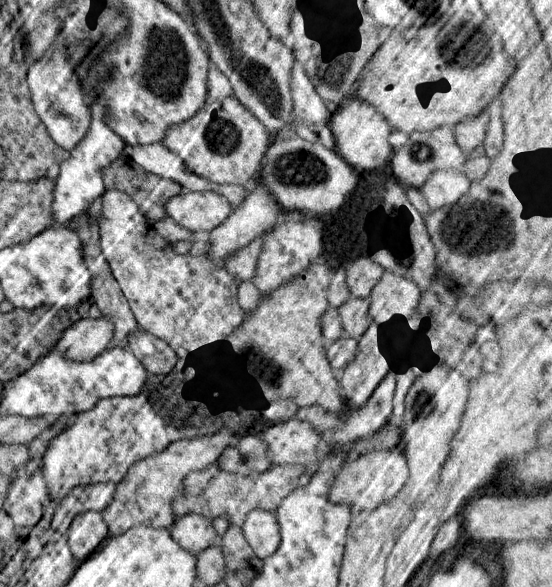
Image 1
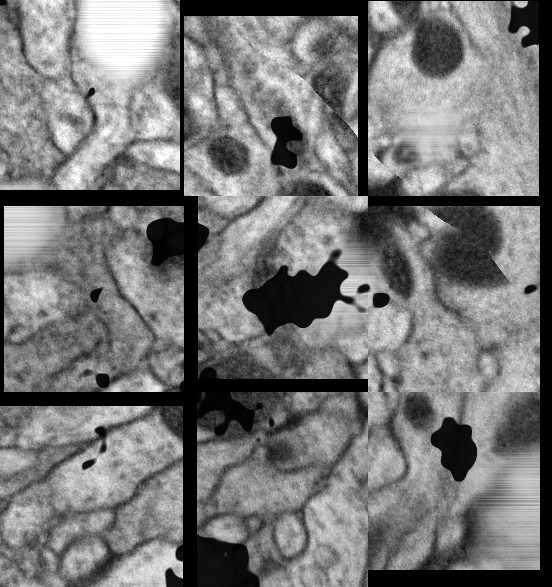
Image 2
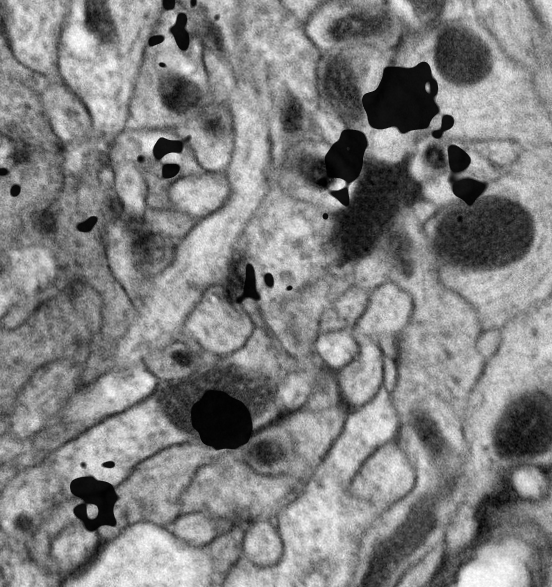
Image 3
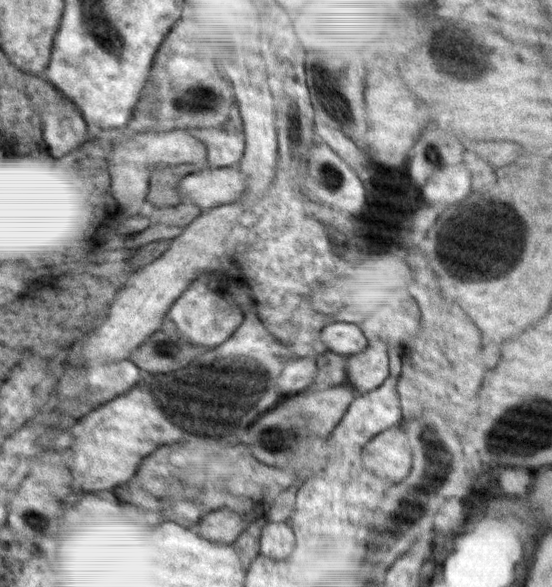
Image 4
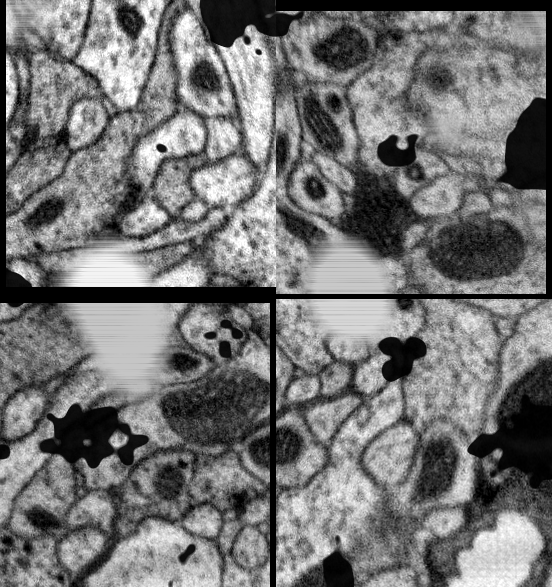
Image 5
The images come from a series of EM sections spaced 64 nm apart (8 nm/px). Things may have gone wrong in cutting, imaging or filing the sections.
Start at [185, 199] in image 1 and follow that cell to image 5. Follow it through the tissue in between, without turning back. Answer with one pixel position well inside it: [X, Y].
[222, 186]

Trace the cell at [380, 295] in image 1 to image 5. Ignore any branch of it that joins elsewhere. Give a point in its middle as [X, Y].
[395, 325]

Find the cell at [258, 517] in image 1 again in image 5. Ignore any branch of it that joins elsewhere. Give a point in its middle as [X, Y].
[251, 548]

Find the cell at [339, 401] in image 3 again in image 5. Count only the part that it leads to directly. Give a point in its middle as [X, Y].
[335, 380]

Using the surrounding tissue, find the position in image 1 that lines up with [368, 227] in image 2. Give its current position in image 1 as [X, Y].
[368, 199]

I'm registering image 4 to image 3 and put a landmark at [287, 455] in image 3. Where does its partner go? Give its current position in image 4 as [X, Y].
[289, 441]

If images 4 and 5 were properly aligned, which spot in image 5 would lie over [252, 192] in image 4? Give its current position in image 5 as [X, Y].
[250, 189]

